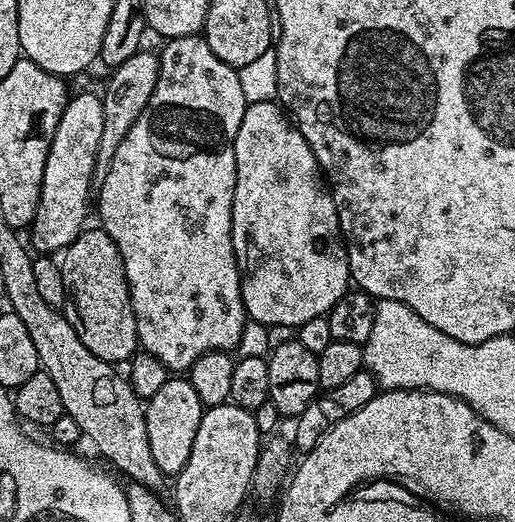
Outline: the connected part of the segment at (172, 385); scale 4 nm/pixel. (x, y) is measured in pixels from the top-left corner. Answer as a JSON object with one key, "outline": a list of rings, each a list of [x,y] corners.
{"outline":[[[169,377],[166,385],[162,385],[162,389],[146,401],[146,437],[150,437],[154,461],[158,461],[158,469],[165,477],[175,477],[186,465],[205,410],[204,403],[198,401],[198,393],[194,393],[194,385],[190,385],[184,377]]]}

